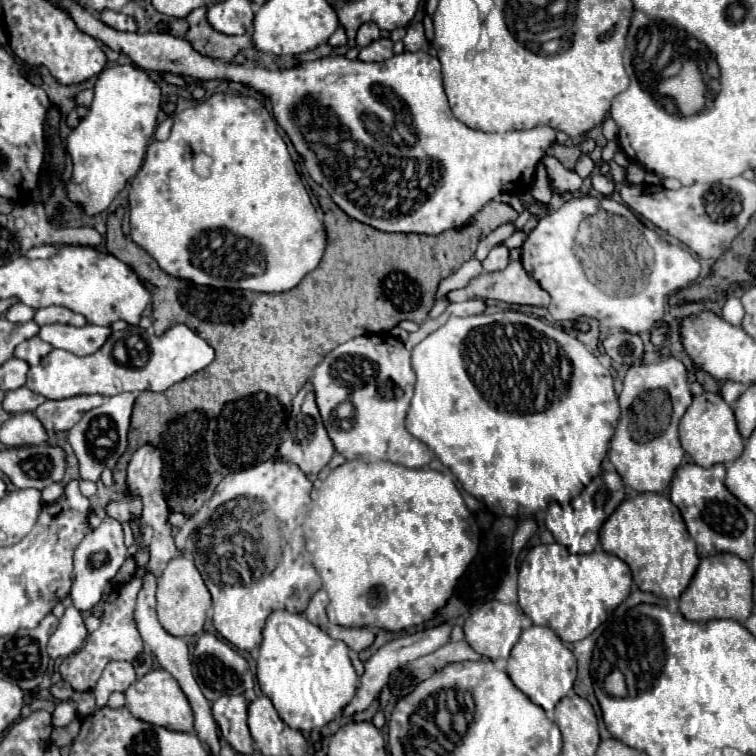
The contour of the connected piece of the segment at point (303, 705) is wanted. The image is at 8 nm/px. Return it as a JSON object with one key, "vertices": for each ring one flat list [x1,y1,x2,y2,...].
{"vertices":[[277,610,267,618,257,658,257,680,271,698,281,720,297,730,315,730,331,722,355,696,357,674,349,660,349,648,329,638,303,614]]}

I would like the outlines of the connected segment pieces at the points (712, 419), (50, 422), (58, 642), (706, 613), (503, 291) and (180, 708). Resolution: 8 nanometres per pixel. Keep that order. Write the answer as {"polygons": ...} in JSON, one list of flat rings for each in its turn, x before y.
{"polygons":[[[703,392,701,396,693,398,693,404,681,418,679,438,683,450,693,458,695,464,703,468,711,468,715,464,729,464,743,452,743,440,737,430,733,410,725,404,725,400,719,394,711,392]],[[75,396,69,400,45,400,33,412,47,432,65,432,73,428,81,416,105,402,103,396]],[[69,606,65,610,63,618,59,620,57,630,49,638,49,644,47,644,49,656,55,660,55,658,65,658,65,656,77,652,83,646,87,634,89,632,85,628,81,612,73,606]],[[717,554,701,560,689,588,679,598,679,612,693,622,707,622,715,618,731,618,741,624,751,616,753,608,753,580,747,562,733,554]],[[509,262,505,270,483,272,473,278,465,288,451,290,447,294,449,302,463,302,471,298,501,300,507,304,527,304,527,306,549,306,549,294,525,272,521,262]],[[163,668,147,672,143,678,135,680,127,690,125,690,125,706,129,712,149,724,163,726,169,730,181,730,181,732,193,732,193,710,187,702,187,696,181,692,177,680,169,676]]]}

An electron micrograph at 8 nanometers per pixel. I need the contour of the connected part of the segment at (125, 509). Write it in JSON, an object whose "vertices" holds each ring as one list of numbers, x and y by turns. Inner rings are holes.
{"vertices":[[131,494,107,506,107,514,119,522,129,522,133,516,139,516,139,512,141,512,141,500]]}

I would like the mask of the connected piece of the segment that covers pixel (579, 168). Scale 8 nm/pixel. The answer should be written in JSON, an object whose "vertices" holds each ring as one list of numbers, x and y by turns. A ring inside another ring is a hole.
{"vertices":[[581,156,581,160,579,160,579,164,575,166,575,172,581,176,581,178,587,178,587,176,591,176,591,172,593,172,593,160,589,158,589,156]]}

